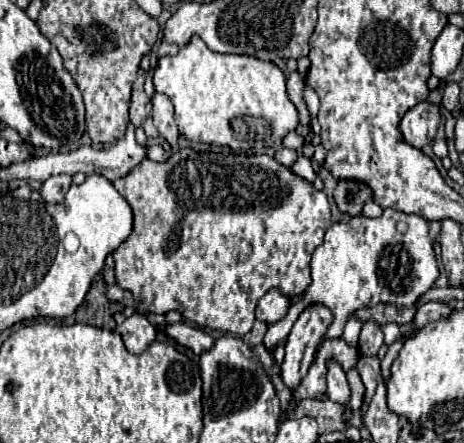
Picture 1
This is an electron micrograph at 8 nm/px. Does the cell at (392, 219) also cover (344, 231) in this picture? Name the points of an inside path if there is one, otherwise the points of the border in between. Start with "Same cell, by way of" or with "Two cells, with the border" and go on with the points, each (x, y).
Same cell, by way of (368, 251), (349, 246)

